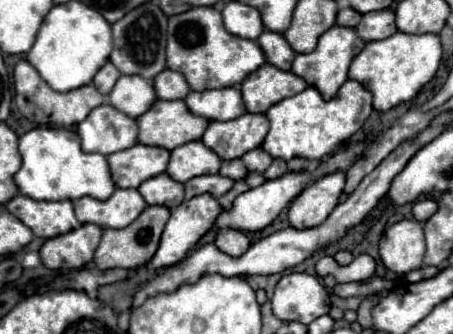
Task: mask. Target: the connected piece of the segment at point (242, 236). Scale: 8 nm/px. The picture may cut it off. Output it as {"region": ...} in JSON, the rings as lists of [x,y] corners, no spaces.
{"region":[[[222,229],[218,235],[216,235],[216,241],[214,245],[226,253],[226,255],[242,255],[246,253],[246,249],[250,247],[250,239],[244,231],[238,231],[238,229]]]}

